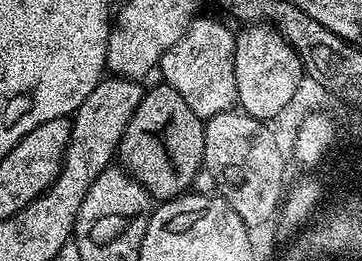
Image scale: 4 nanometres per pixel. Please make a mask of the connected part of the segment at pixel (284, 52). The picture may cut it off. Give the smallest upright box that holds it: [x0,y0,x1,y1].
[235,23,305,123]

